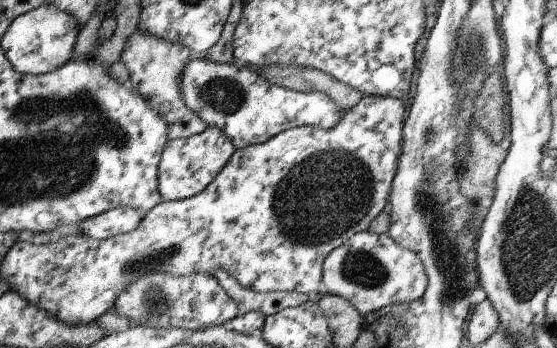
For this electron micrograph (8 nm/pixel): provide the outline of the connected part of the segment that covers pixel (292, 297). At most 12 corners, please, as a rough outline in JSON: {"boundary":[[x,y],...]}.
{"boundary":[[228,271],[214,273],[238,305],[239,315],[266,316],[309,301],[298,291],[256,292],[243,287]]}

